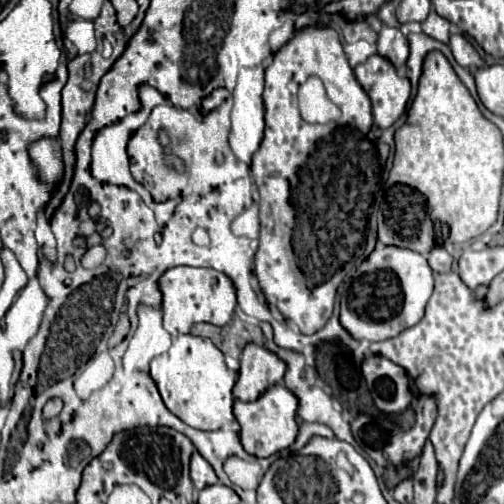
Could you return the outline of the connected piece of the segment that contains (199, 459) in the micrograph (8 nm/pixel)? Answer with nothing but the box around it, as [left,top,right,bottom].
[191,450,219,490]

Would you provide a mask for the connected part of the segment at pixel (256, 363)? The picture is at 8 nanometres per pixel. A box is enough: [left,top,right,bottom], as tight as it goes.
[233,344,285,402]

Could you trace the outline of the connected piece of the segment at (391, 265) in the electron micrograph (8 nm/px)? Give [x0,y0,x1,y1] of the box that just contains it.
[341,244,433,342]

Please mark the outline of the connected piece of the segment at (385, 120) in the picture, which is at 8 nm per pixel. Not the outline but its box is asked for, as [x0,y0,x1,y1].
[355,54,411,128]

